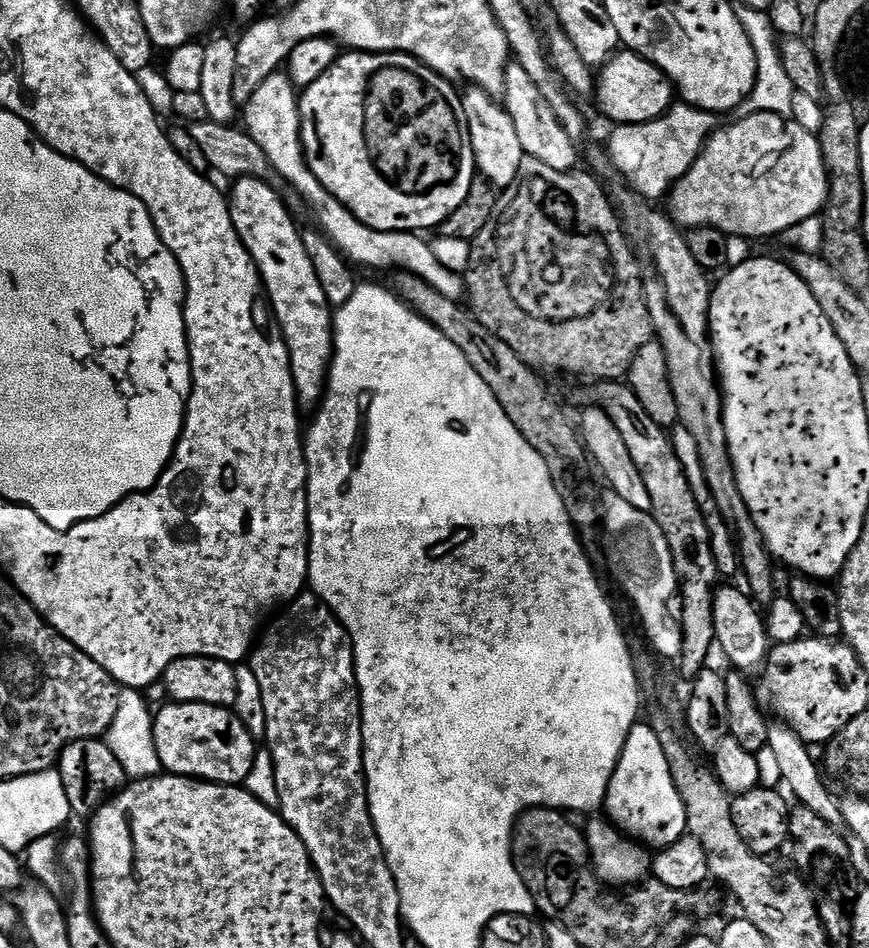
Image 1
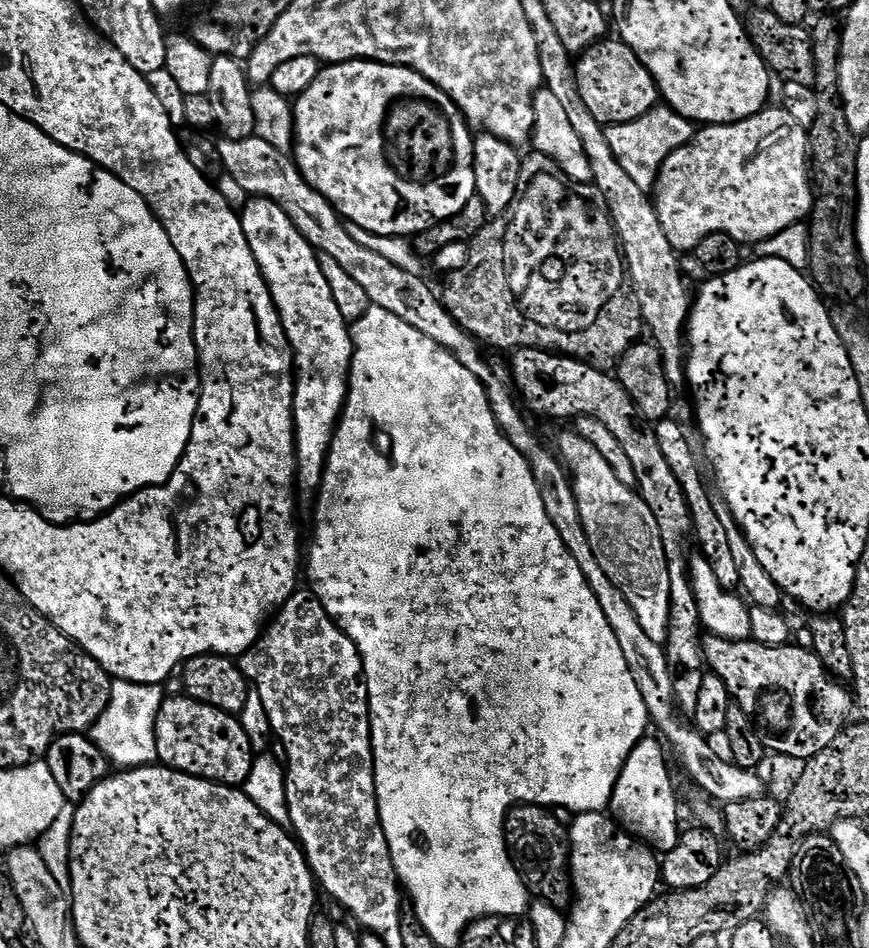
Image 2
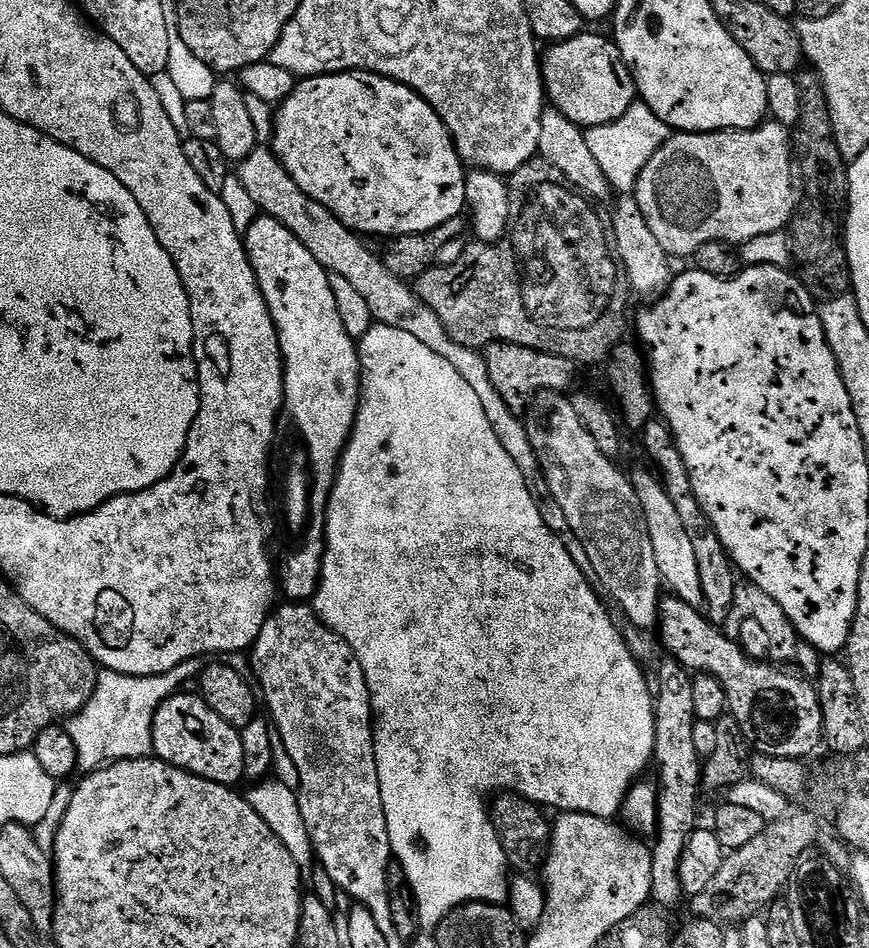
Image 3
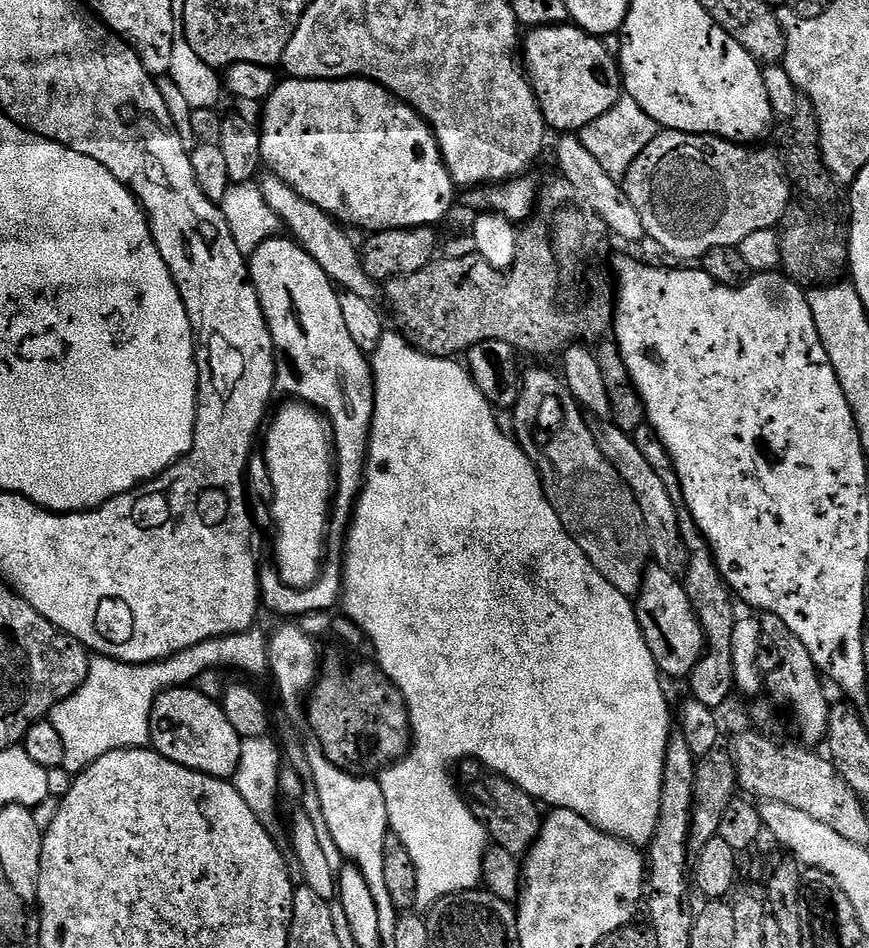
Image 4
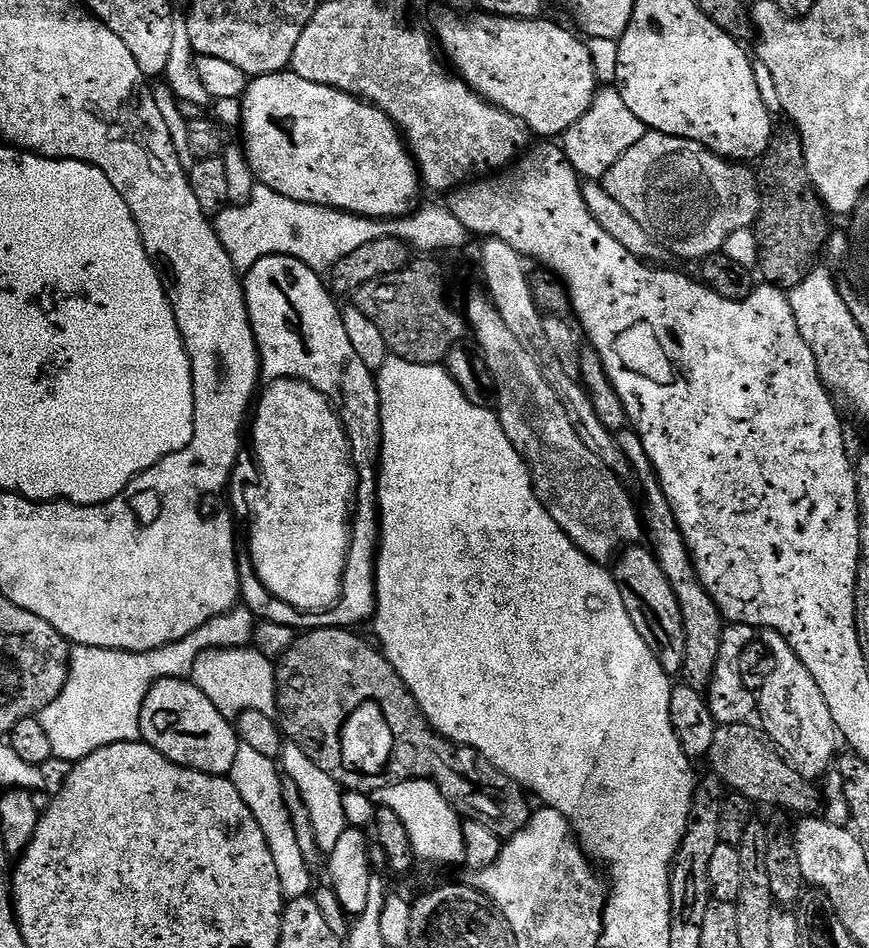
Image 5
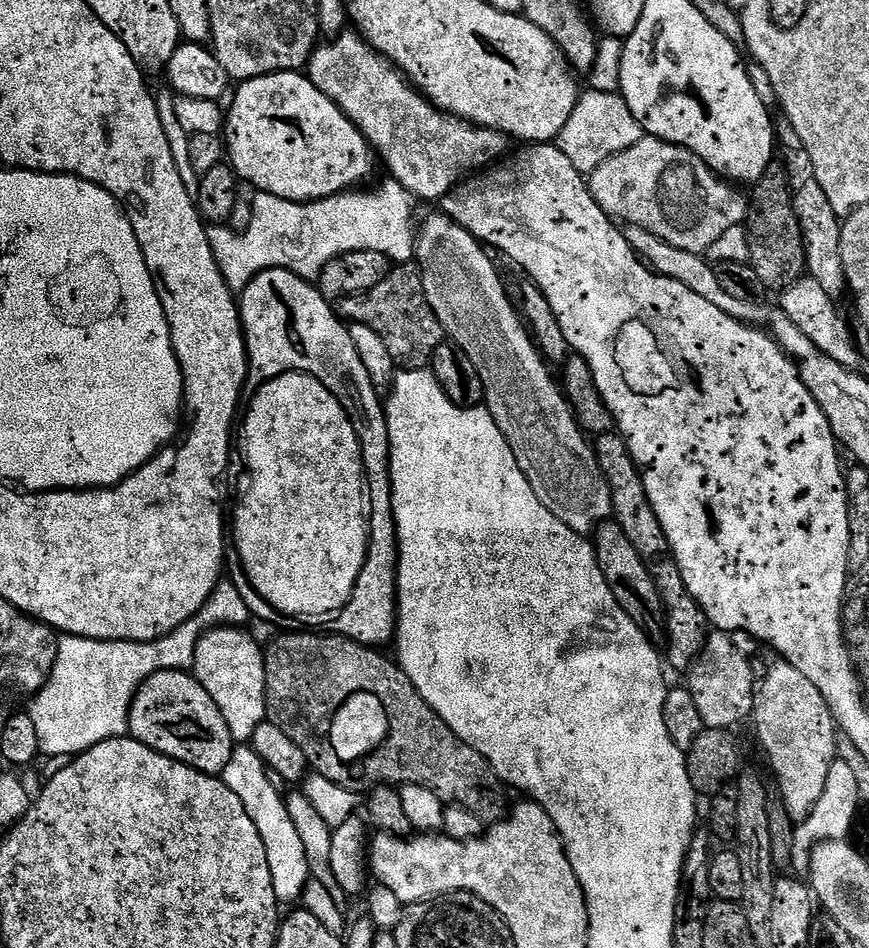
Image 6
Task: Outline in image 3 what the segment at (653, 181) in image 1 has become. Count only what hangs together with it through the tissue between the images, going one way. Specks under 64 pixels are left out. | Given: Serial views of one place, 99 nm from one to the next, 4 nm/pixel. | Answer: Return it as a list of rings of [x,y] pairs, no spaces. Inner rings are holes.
[[[637,102],[630,106],[630,110],[626,110],[626,114],[622,114],[622,118],[606,126],[587,129],[584,137],[586,146],[590,146],[594,159],[598,161],[598,166],[602,166],[602,174],[606,174],[609,185],[615,191],[617,188],[617,193],[628,194],[635,189],[646,162],[654,158],[656,151],[668,141],[669,135],[668,124],[662,122],[662,118],[658,118],[658,114],[650,110],[650,106]]]

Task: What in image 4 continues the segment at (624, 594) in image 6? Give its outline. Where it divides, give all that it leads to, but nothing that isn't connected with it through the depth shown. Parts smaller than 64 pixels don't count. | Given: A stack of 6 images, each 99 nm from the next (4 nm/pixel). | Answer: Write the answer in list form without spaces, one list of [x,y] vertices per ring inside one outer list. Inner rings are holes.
[[[659,566],[649,567],[644,584],[640,587],[640,595],[635,597],[634,607],[646,646],[650,654],[654,654],[654,662],[660,667],[661,673],[665,677],[691,677],[696,671],[696,663],[705,654],[706,641],[704,627],[700,625],[688,592],[677,573],[667,572]]]

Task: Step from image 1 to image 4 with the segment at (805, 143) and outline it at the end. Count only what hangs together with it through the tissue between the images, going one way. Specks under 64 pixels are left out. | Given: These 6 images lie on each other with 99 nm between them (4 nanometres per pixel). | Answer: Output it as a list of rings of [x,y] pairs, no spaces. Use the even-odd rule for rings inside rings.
[[[657,131],[654,142],[650,142],[650,146],[646,146],[646,150],[642,150],[642,154],[638,154],[638,158],[634,158],[630,170],[622,178],[624,193],[630,198],[630,202],[634,202],[634,210],[638,210],[638,214],[642,218],[645,237],[649,241],[652,239],[654,243],[661,244],[670,255],[677,256],[680,259],[677,261],[700,262],[707,257],[710,250],[714,250],[715,248],[735,249],[750,234],[757,233],[758,230],[766,230],[767,228],[775,229],[783,221],[784,213],[790,207],[790,201],[788,199],[793,199],[794,192],[790,187],[790,180],[786,175],[786,169],[781,157],[777,153],[775,156],[770,149],[764,147],[768,146],[735,144],[734,141],[723,140],[720,136],[692,136],[689,132]]]

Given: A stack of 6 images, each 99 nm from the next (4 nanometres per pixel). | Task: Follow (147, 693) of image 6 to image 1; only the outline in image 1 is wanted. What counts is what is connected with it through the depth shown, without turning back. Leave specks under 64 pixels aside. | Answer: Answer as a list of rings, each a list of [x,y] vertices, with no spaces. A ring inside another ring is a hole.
[[[165,703],[161,712],[155,713],[152,729],[154,746],[158,750],[160,767],[173,776],[191,776],[193,780],[202,780],[209,784],[243,785],[250,774],[250,766],[258,751],[257,741],[253,740],[250,730],[242,726],[232,708],[219,708],[213,704],[177,704]]]

